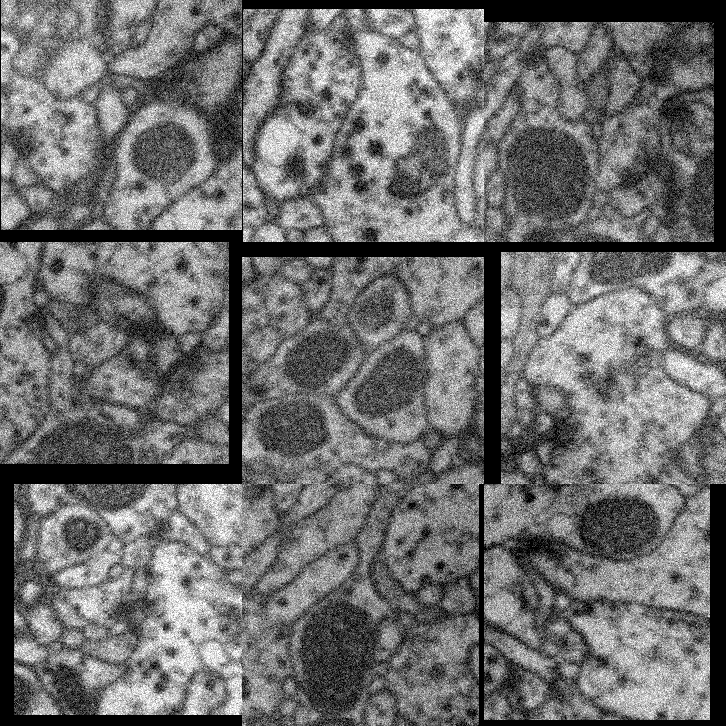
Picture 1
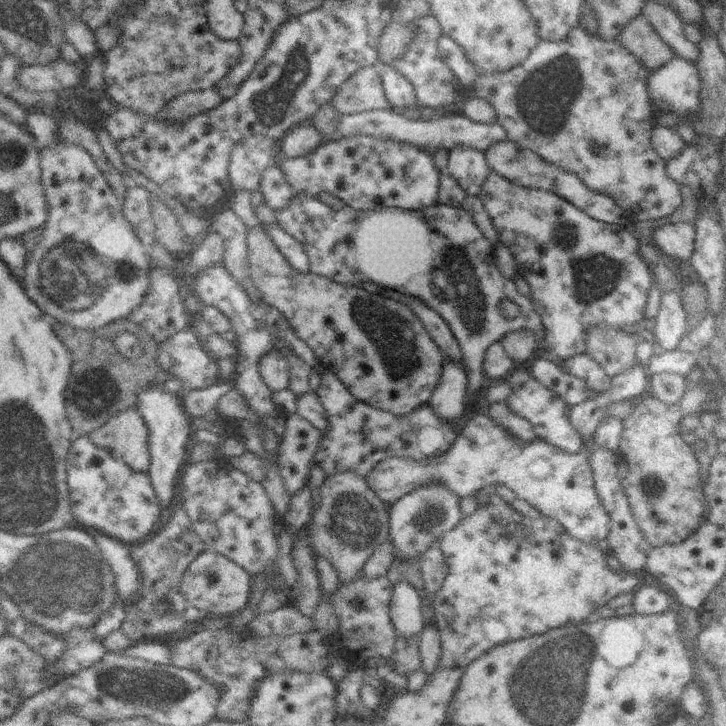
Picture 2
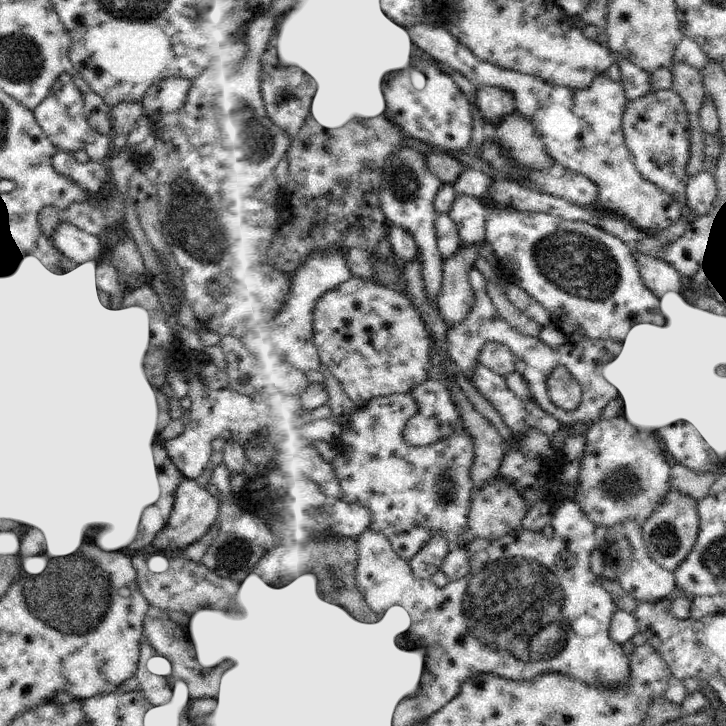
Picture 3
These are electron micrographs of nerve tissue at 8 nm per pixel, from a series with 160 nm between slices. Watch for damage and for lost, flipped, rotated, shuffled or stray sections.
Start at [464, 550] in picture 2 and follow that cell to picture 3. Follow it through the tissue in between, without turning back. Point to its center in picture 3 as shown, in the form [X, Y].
[529, 606]

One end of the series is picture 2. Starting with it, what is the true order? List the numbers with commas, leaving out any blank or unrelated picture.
2, 3, 1

